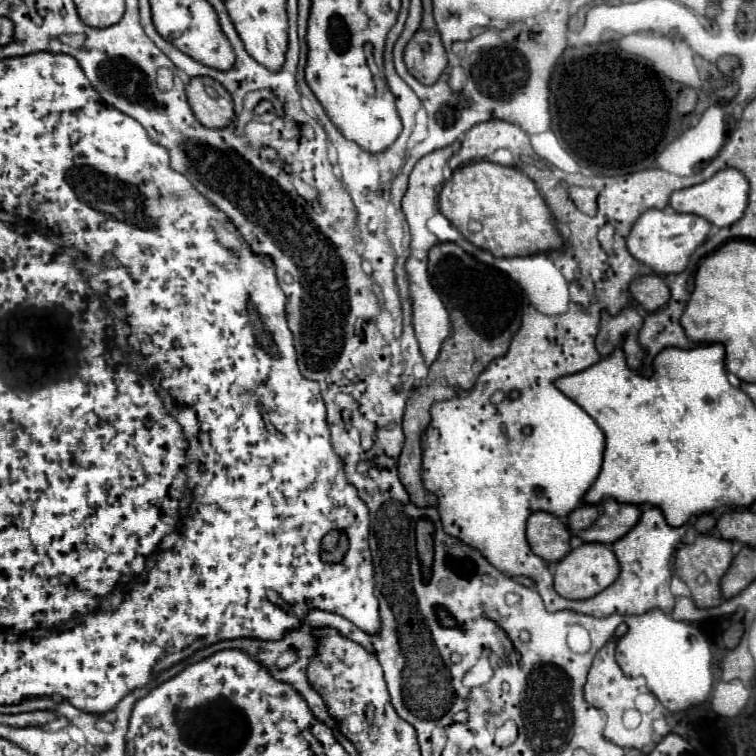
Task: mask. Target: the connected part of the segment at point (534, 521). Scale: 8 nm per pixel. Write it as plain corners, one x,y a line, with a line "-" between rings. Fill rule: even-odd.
535,511
527,521
527,539
533,553
549,563
561,561
571,551
571,533
567,525
553,513

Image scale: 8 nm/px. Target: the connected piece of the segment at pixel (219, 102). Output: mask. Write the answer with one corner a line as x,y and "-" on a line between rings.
195,77
187,85
187,99
195,117
209,129
223,129
233,121
233,99
229,91
217,89
219,99
207,95
205,77

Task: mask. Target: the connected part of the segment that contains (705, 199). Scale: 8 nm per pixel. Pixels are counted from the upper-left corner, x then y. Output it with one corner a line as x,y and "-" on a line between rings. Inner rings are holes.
721,169
711,179
703,181
699,185
693,185
689,189
675,191
671,195
671,207
677,213
701,215
701,217
709,219
715,227
729,227
729,225
737,223
743,217
747,203
749,203
749,183
739,169

